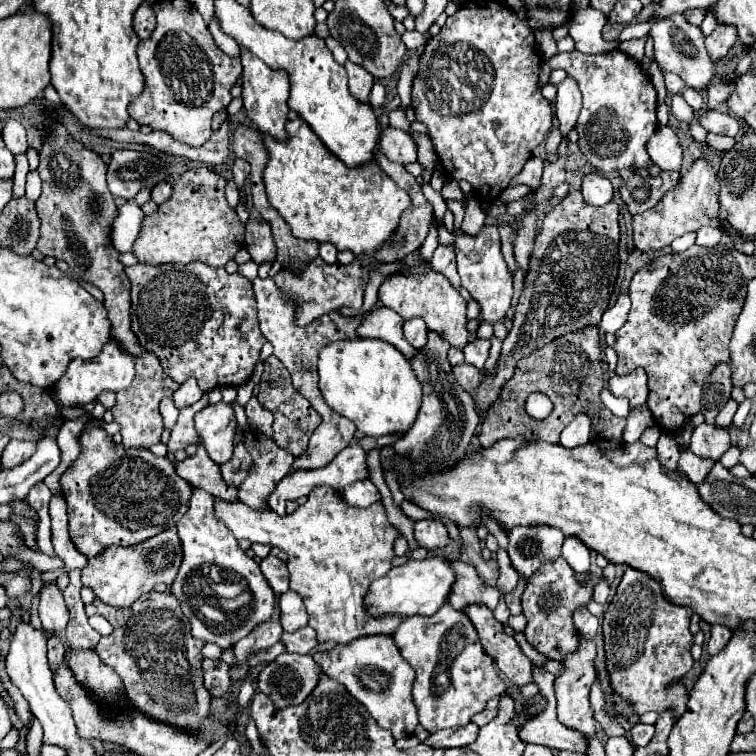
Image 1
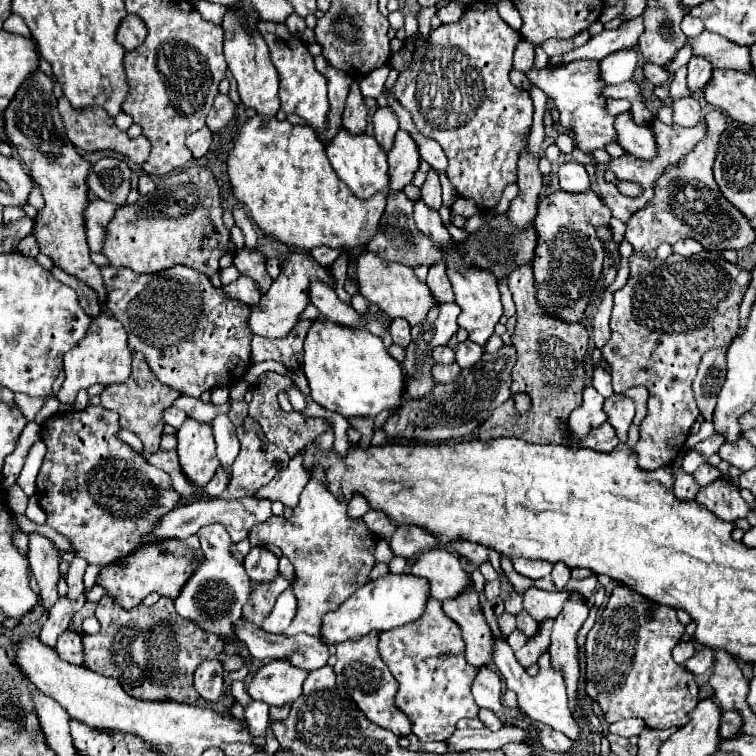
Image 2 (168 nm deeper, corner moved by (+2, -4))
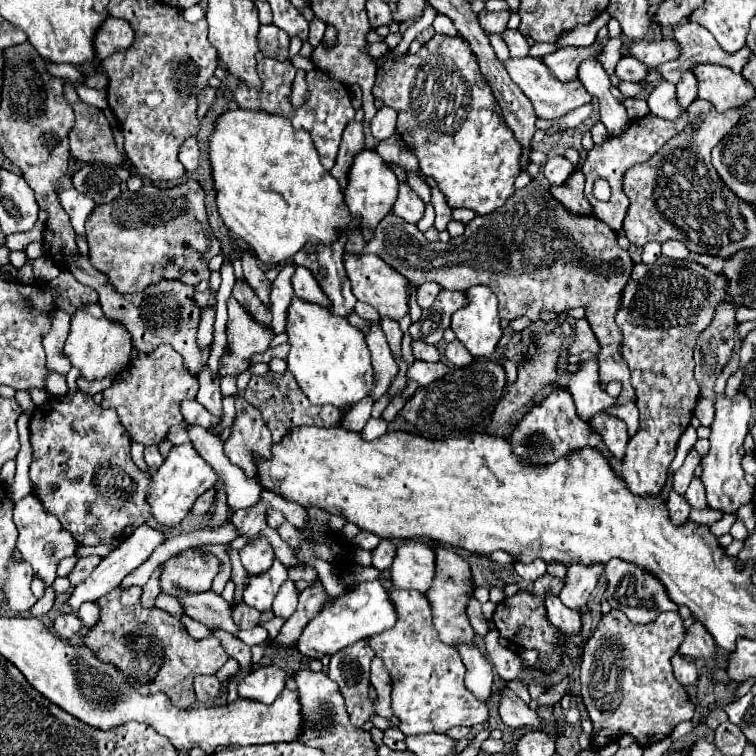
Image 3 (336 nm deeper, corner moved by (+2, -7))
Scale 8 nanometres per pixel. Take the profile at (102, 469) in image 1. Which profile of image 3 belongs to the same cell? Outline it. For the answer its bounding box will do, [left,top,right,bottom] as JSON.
[29,391,151,547]

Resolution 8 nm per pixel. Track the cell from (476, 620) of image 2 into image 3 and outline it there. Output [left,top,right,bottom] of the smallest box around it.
[425,545,475,645]

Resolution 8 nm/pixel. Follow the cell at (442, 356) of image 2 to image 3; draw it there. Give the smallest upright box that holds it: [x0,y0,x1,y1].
[411,341,439,361]

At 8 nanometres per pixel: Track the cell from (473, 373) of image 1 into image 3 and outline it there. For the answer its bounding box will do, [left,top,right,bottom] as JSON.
[407,361,449,387]

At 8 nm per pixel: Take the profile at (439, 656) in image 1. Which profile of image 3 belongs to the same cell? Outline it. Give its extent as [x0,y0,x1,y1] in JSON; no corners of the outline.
[369,589,487,735]

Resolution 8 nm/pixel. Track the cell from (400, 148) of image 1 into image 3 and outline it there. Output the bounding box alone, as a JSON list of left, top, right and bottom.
[371,107,397,141]

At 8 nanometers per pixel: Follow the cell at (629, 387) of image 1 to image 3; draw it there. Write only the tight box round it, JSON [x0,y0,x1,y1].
[587,413,629,459]

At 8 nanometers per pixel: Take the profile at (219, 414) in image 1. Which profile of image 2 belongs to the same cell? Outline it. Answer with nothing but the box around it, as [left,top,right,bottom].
[177,418,219,486]

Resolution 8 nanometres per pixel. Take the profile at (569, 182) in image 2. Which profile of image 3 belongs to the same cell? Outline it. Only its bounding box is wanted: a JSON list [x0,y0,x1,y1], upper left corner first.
[545,157,575,185]

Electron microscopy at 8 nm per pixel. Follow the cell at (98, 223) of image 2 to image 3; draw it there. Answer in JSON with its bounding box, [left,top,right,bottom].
[57,189,95,235]

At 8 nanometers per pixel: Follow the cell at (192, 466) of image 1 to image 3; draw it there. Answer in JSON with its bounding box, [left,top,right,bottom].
[143,445,163,471]

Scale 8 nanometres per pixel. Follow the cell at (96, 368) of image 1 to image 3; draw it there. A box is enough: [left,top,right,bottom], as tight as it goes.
[65,303,131,379]

